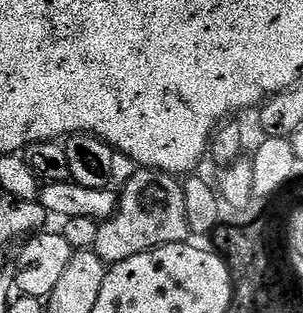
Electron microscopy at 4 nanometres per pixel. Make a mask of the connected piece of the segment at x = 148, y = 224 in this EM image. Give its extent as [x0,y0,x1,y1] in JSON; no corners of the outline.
[92,169,191,265]

